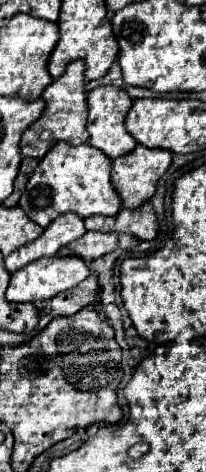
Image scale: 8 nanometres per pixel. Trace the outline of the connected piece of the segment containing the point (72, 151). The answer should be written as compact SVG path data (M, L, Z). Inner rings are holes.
M59 142L35 168L19 200L19 206L33 222L43 228L47 228L59 214L65 212L75 212L81 218L95 214L115 216L121 210L121 200L111 184L111 164L113 160L109 156L89 144L71 146L67 142Z

